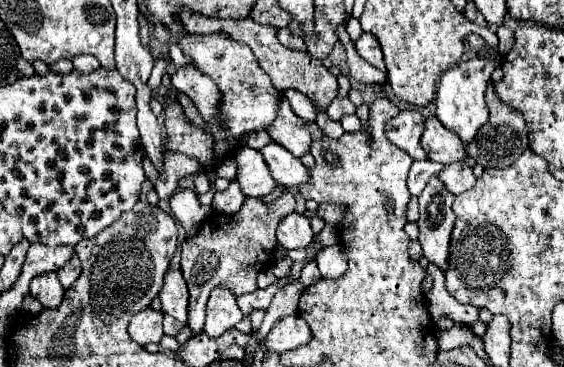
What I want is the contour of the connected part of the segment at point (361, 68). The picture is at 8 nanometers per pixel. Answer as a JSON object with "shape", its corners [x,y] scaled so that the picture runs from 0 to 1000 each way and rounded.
{"shape":[[[613,60],[599,71],[599,109],[606,114],[610,136],[613,136],[613,153],[617,153],[617,191],[621,202],[635,218],[635,223],[645,223],[645,229],[681,229],[684,223],[684,202],[674,196],[670,185],[663,185],[660,174],[652,174],[649,163],[642,163],[631,142],[631,125],[628,114],[621,109],[617,87],[613,87]]]}

